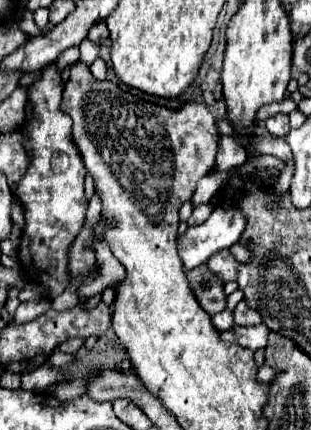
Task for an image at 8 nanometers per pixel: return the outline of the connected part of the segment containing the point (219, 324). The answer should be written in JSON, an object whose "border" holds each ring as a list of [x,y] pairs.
{"border":[[[224,310],[224,312],[218,312],[218,316],[212,316],[212,324],[224,332],[224,330],[230,330],[234,328],[234,316],[232,316],[232,310]]]}

